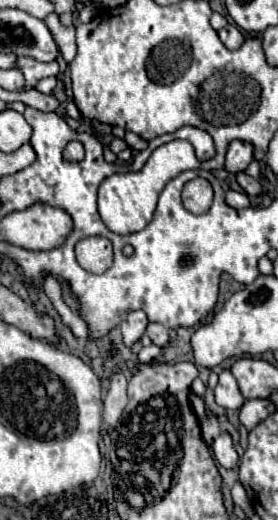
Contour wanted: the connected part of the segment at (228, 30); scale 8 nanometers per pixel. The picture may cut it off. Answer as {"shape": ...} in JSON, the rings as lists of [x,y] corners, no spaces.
{"shape":[[[228,23],[224,29],[218,31],[222,43],[228,47],[228,49],[238,49],[242,43],[244,43],[244,35],[240,33],[240,29],[234,25],[234,23]]]}

